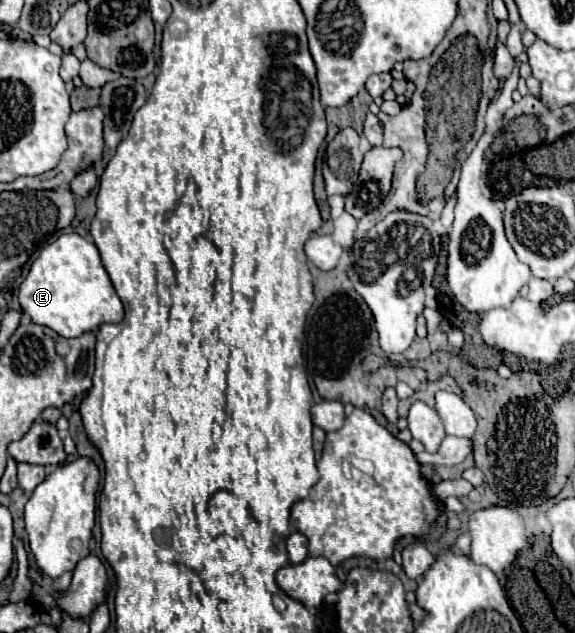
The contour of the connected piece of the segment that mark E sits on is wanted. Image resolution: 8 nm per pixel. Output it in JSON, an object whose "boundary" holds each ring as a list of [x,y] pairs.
{"boundary":[[[76,233],[60,235],[52,245],[48,245],[38,255],[38,259],[30,267],[30,273],[26,275],[26,279],[20,285],[18,301],[20,301],[22,313],[26,313],[32,319],[32,323],[50,327],[52,331],[56,331],[62,337],[80,337],[82,333],[96,331],[102,323],[118,323],[124,317],[122,303],[114,291],[114,285],[112,285],[102,261],[100,261],[100,253],[98,253],[96,245]]]}

